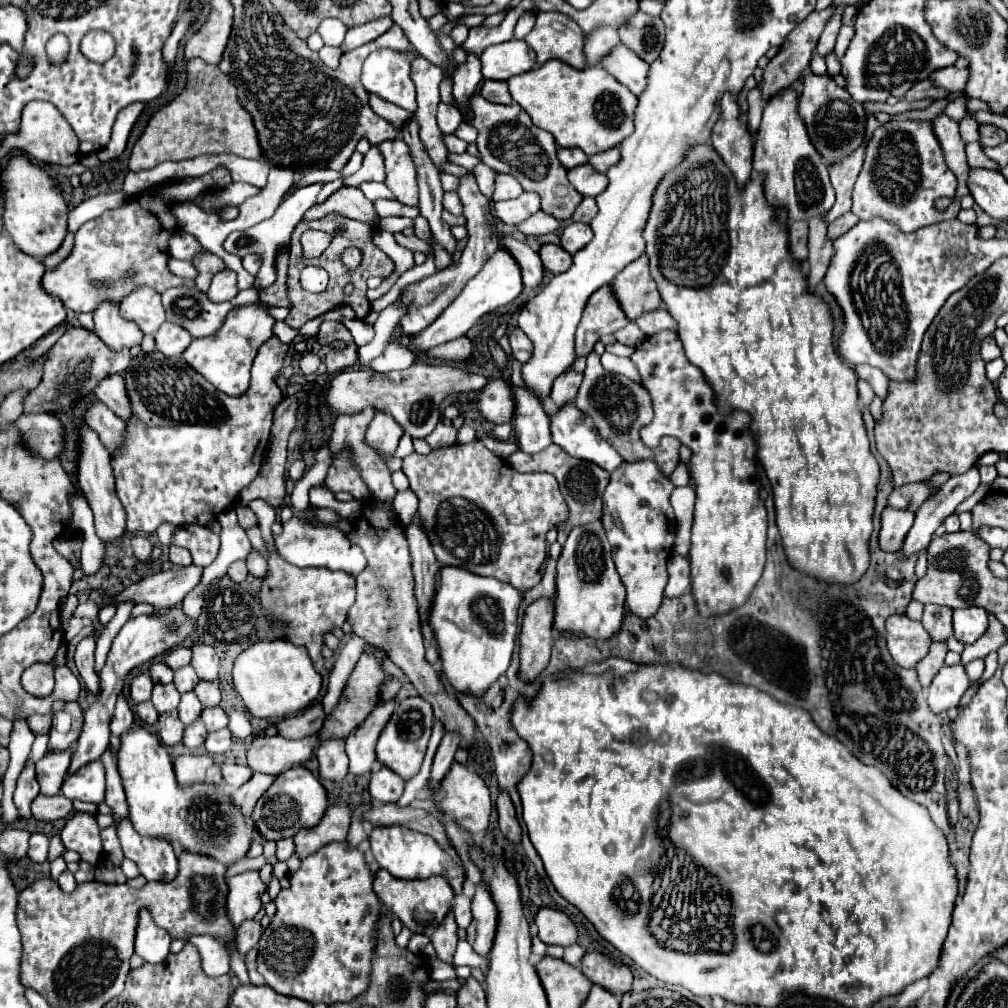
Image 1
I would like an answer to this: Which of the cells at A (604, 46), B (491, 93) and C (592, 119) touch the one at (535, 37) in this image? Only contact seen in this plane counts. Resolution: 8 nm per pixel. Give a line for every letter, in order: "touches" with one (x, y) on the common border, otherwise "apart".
A: touches (582, 51)
B: apart
C: touches (563, 62)

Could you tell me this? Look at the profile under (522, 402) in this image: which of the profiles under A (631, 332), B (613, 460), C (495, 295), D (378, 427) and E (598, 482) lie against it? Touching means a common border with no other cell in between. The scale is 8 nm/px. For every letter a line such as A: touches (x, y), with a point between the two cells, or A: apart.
A: apart
B: touches (550, 430)
C: apart
D: apart
E: touches (534, 453)

